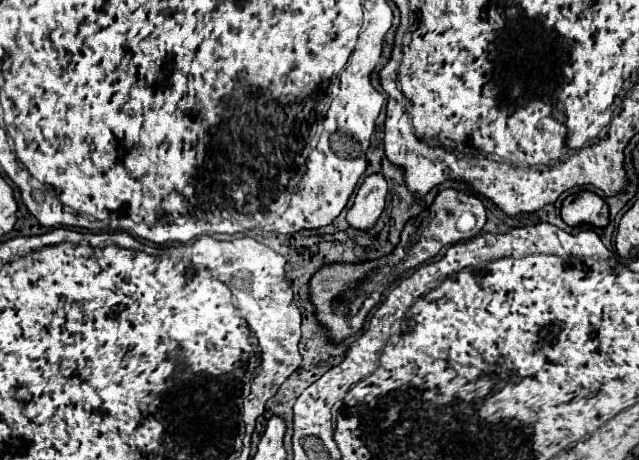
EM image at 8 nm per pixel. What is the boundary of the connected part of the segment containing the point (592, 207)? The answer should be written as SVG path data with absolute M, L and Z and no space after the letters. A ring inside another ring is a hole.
M579 191L565 197L561 207L561 219L571 225L595 225L605 227L609 223L609 205L593 191Z

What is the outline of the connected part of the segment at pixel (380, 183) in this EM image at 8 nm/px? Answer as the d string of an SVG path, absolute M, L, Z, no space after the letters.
M375 173L367 177L355 197L353 207L347 211L347 221L355 229L369 229L373 221L381 215L385 207L385 197L387 197L387 179L383 173Z

